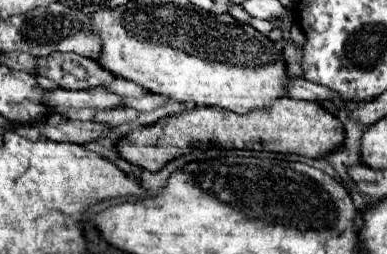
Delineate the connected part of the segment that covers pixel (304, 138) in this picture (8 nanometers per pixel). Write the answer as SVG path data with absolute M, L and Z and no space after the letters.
M281 96L271 106L255 108L247 114L235 114L231 110L215 106L203 106L203 108L195 106L193 110L177 112L175 116L161 118L151 126L135 128L123 140L119 140L117 152L129 164L157 172L163 168L165 162L185 154L187 148L195 149L200 144L323 158L325 154L335 150L343 142L343 138L345 138L343 124L335 116L325 112L317 102L303 102Z

